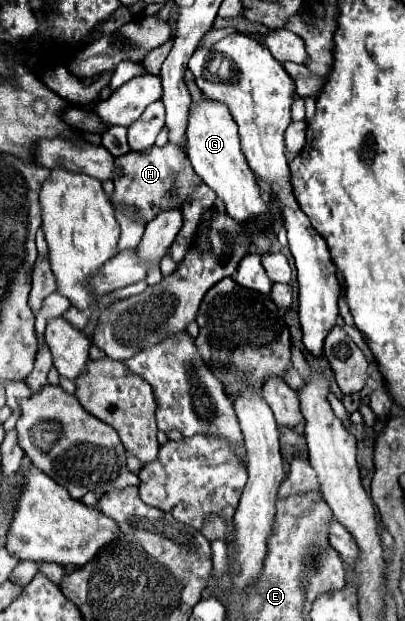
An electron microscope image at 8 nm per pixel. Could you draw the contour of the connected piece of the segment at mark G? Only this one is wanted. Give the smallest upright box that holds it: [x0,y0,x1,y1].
[185,97,267,223]

